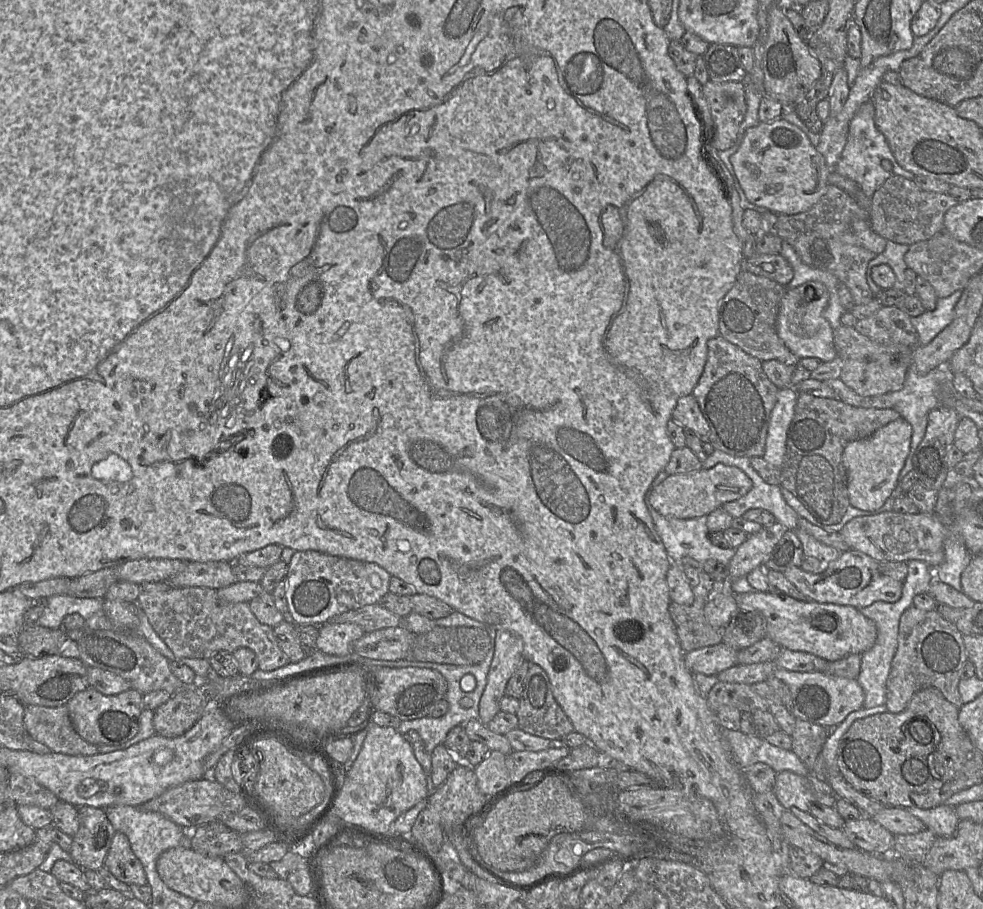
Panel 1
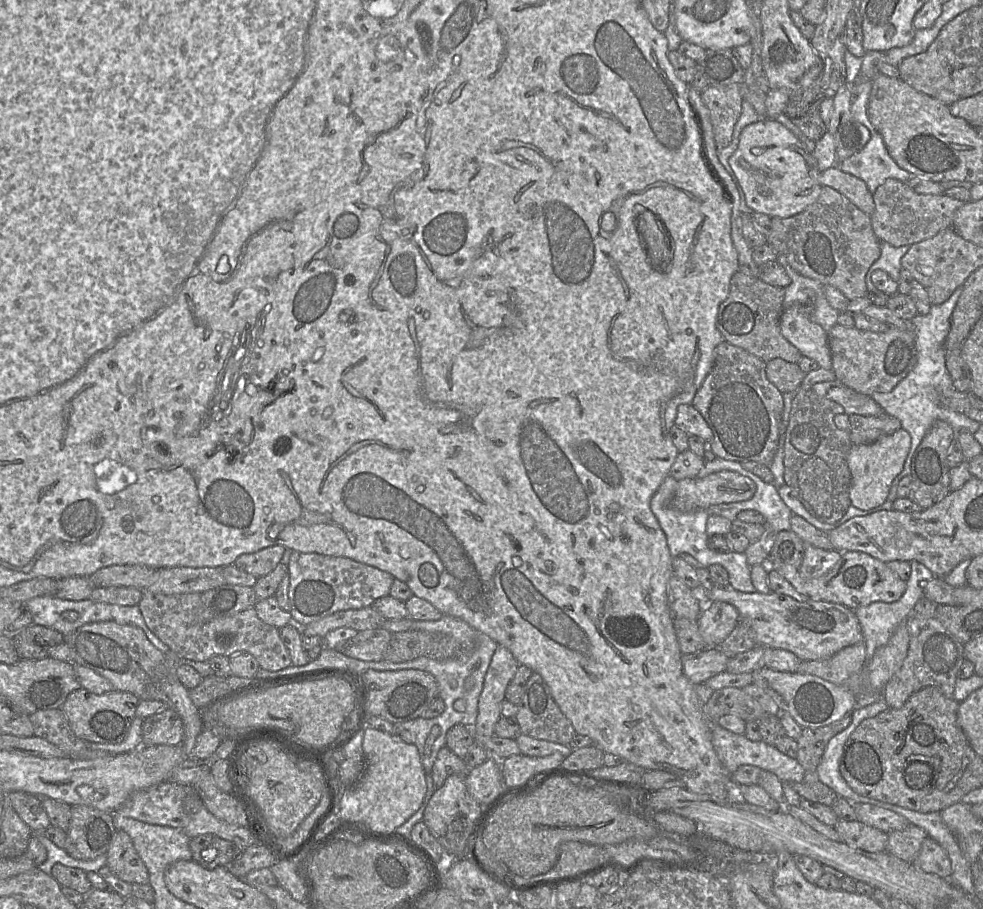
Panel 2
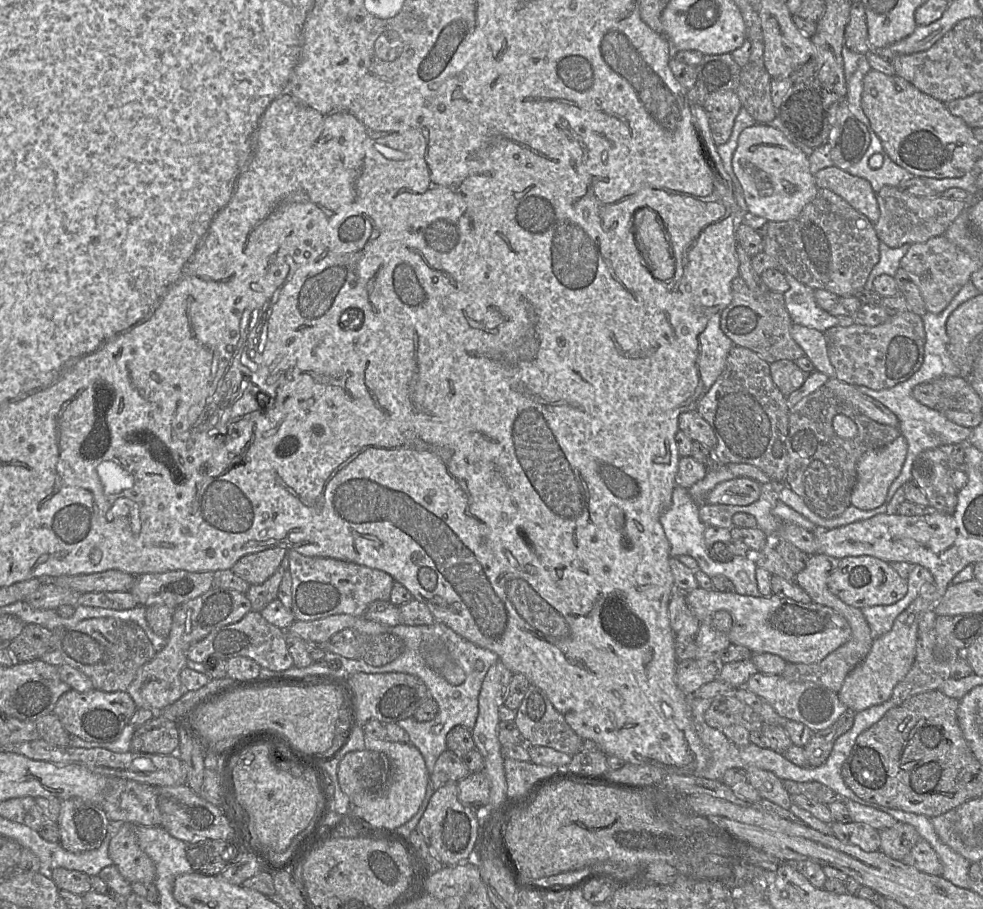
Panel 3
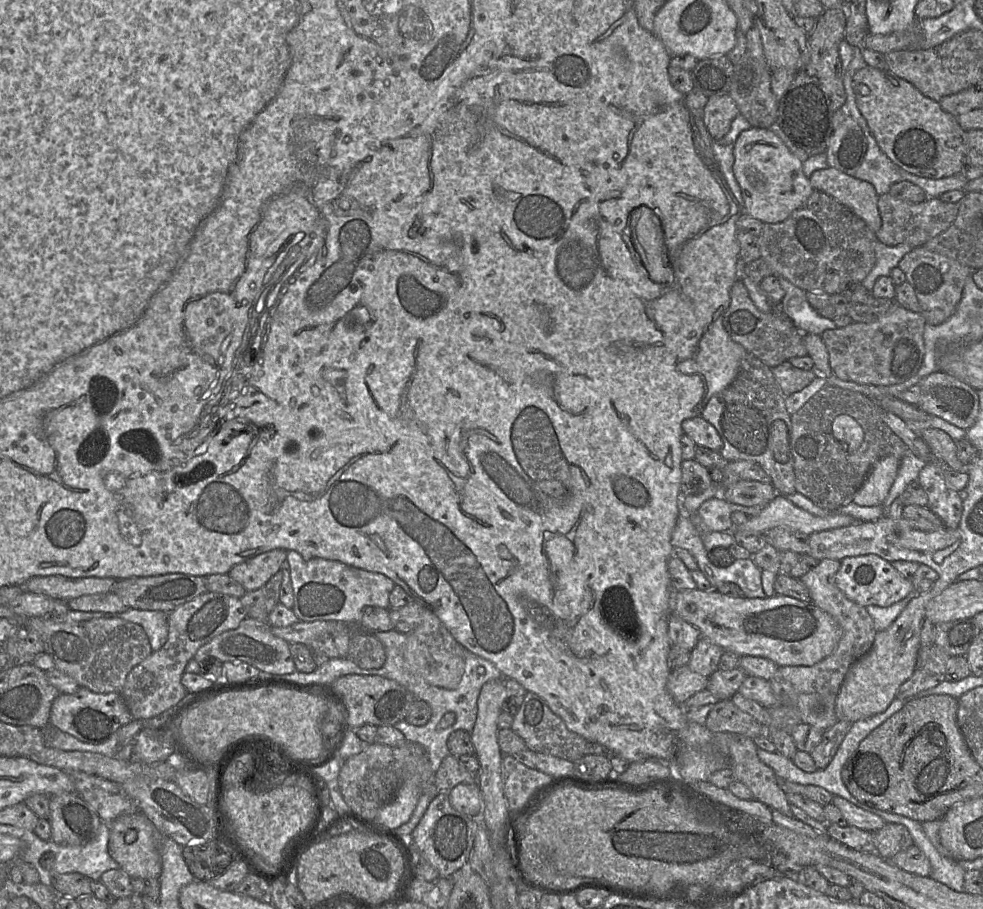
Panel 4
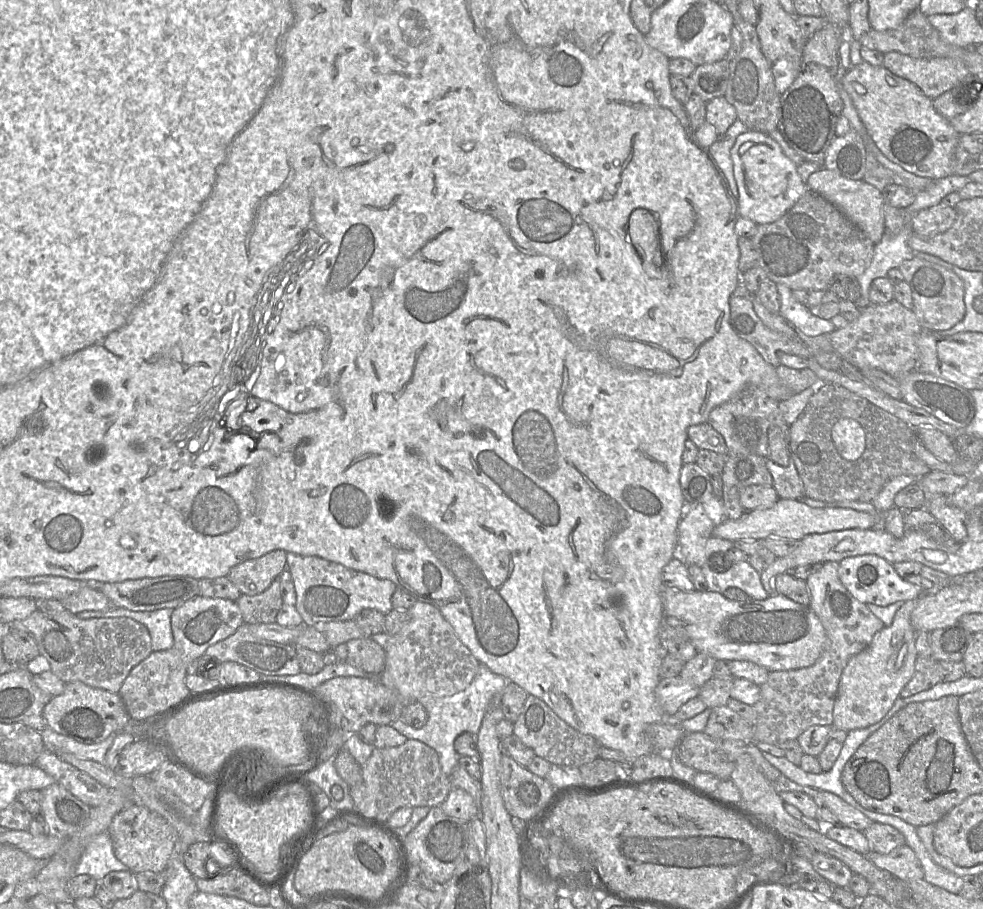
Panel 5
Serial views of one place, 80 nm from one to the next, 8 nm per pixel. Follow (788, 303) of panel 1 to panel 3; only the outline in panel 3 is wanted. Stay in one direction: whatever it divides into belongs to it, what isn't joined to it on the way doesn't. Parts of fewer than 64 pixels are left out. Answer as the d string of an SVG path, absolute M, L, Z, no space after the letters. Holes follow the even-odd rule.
M793 323L791 336L814 364L815 370L826 374L829 378L835 377L836 373L828 357L824 333Z

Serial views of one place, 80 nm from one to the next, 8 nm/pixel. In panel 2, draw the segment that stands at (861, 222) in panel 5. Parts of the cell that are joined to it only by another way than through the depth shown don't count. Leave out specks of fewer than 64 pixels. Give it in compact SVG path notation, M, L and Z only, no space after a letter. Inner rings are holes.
M838 166L822 171L819 180L822 187L832 187L867 215L873 214L875 210L873 194L863 180L843 172Z

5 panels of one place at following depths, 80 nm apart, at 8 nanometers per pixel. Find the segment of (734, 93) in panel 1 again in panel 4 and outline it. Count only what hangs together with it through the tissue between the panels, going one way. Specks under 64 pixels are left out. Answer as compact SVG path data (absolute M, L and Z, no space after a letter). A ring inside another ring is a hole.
M729 94L708 97L703 121L712 139L723 138L738 113L738 106Z

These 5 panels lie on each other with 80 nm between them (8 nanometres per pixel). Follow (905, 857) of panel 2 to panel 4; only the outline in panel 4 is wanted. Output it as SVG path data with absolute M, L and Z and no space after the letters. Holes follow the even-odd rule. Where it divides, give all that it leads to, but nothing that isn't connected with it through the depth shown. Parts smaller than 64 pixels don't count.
M886 823L882 828L872 832L876 853L886 860L914 845L913 839L902 824Z

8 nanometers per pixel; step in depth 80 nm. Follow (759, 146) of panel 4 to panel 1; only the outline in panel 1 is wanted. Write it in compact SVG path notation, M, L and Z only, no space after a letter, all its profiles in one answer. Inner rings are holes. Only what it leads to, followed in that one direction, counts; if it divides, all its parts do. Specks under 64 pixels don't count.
M783 118L759 122L749 128L739 149L731 155L730 162L747 200L776 214L795 215L809 210L821 199L829 185L828 176L831 169L822 154L800 128Z

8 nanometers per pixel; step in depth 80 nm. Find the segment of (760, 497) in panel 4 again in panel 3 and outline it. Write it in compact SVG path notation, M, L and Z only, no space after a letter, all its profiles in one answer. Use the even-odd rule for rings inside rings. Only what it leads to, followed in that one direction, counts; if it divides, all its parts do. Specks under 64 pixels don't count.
M735 477L717 484L705 498L707 504L749 505L760 496L760 484L748 477Z

